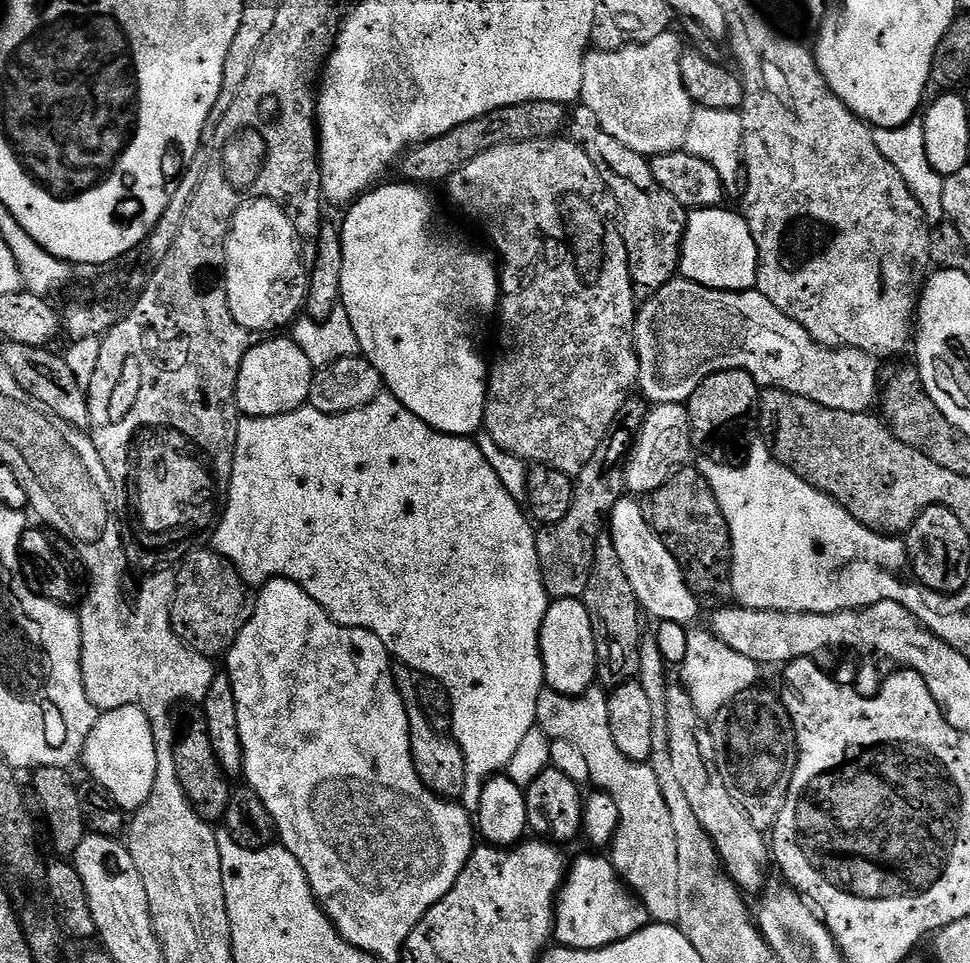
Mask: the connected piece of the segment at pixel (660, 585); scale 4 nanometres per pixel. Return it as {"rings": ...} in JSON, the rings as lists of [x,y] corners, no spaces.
{"rings":[[[634,498],[619,500],[609,512],[608,535],[614,542],[615,550],[623,570],[633,587],[641,609],[657,621],[678,622],[691,625],[700,610],[699,597],[685,582],[685,574],[672,552],[658,538],[657,532],[646,522],[643,505]]]}

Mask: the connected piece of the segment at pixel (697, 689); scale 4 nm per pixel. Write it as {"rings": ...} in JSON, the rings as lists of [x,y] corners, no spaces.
{"rings":[[[691,629],[687,636],[686,658],[680,665],[680,671],[686,681],[684,687],[694,702],[694,708],[698,710],[700,718],[706,722],[716,715],[723,707],[731,705],[740,693],[757,685],[759,665],[738,654],[732,648],[726,646],[712,631]]]}

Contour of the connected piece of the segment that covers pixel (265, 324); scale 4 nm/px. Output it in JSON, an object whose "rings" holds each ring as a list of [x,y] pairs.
{"rings":[[[247,199],[234,214],[232,225],[228,228],[228,240],[224,243],[224,281],[230,314],[234,314],[234,322],[238,322],[238,326],[242,326],[248,334],[272,334],[275,328],[287,329],[301,315],[308,298],[310,271],[306,260],[304,264],[304,248],[306,244],[300,239],[295,220],[290,219],[278,202]]]}

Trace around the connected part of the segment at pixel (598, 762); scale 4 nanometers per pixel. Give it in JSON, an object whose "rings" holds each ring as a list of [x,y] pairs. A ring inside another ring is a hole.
{"rings":[[[600,686],[587,688],[581,696],[545,690],[538,698],[536,723],[549,740],[570,742],[586,757],[590,782],[614,798],[619,812],[619,826],[608,858],[624,883],[642,901],[649,919],[657,924],[675,925],[679,915],[677,834],[651,765],[626,758],[615,745],[614,734],[610,734],[608,692]]]}

